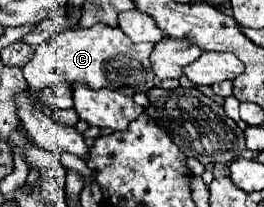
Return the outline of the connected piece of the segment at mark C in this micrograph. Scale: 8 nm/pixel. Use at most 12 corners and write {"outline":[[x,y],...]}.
{"outline":[[105,23],[35,47],[27,83],[125,95],[155,85],[153,43]]}

